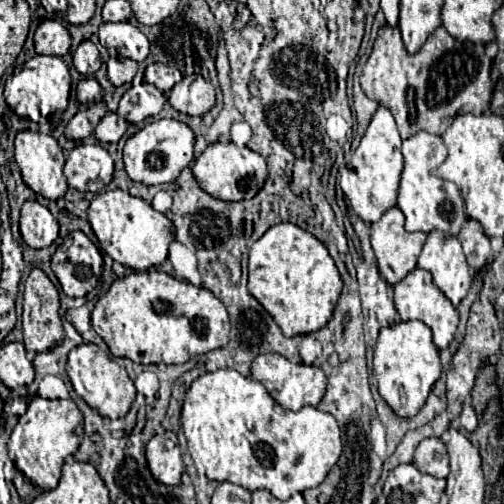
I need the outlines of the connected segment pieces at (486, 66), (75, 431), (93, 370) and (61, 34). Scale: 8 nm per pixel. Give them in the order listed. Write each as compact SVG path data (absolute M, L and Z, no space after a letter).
M381 26L359 80L369 98L393 112L401 138L405 140L419 130L441 136L459 112L483 114L489 108L493 92L489 74L491 58L485 54L485 46L459 42L443 26L439 26L415 54L405 50L397 26Z
M35 396L27 412L19 418L17 426L11 432L7 442L9 458L15 462L17 470L23 472L29 482L41 490L53 490L61 478L61 466L65 464L67 456L73 456L83 440L83 414L79 412L77 404L67 400L47 400Z
M79 344L69 352L67 360L67 376L73 384L73 390L99 414L105 418L121 418L129 412L133 400L135 400L135 386L133 380L127 376L125 368L121 368L115 360L107 356L97 344Z
M43 20L35 30L35 52L65 56L71 48L71 36L67 28L55 20Z

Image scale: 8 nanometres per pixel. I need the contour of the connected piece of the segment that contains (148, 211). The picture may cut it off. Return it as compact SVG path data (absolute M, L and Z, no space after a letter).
M109 190L95 196L89 206L89 224L99 238L101 248L119 264L131 270L147 270L167 260L167 248L175 240L171 220L153 210L143 198L135 198L123 190Z

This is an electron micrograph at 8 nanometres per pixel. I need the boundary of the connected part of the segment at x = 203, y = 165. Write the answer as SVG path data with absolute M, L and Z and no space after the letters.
M233 142L209 144L205 148L205 152L193 162L191 172L197 180L197 184L207 194L211 194L213 198L219 198L219 200L249 200L259 192L259 188L267 180L265 160L257 152L249 150L247 146L235 146Z

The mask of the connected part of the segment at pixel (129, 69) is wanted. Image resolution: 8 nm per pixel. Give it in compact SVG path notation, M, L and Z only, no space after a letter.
M109 58L107 62L107 78L113 86L121 86L131 82L137 74L137 62L131 58Z

